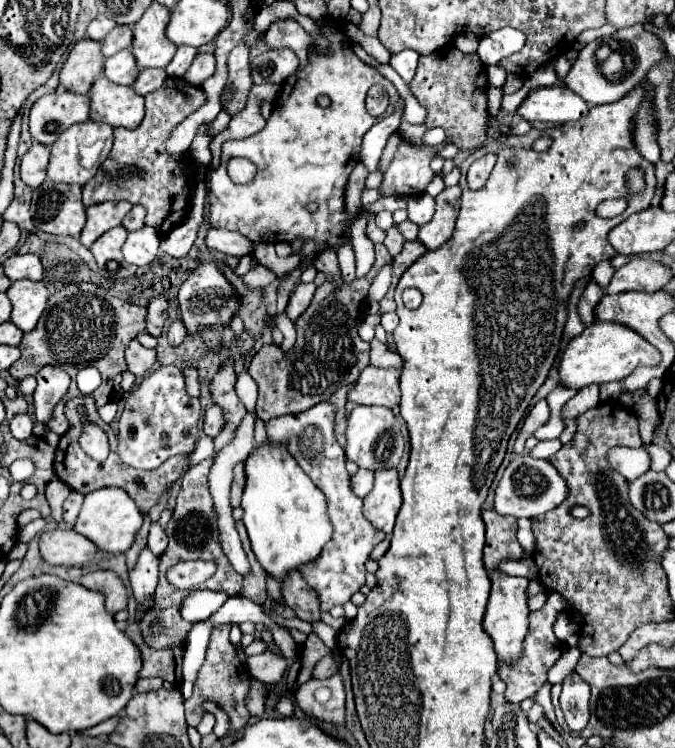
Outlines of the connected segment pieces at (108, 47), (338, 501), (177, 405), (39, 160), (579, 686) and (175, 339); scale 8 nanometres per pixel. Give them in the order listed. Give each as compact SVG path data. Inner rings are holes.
M116 25L102 41L102 55L110 57L132 45L132 29L128 25Z
M328 401L314 405L312 409L296 415L282 415L266 423L268 439L280 441L294 455L304 473L314 481L314 485L324 493L328 501L328 517L334 527L332 541L328 541L320 557L312 565L300 569L304 581L320 597L320 611L330 611L334 605L344 605L350 597L364 585L364 563L370 551L386 539L386 533L376 533L376 529L362 515L362 499L350 489L350 475L346 471L344 449L334 437L334 407Z
M158 367L130 391L118 421L118 457L134 469L156 469L174 455L190 455L200 437L200 405L186 393L178 367Z
M32 143L32 147L28 149L28 153L22 157L20 163L20 177L22 181L36 189L42 185L42 181L46 179L46 169L48 169L48 155L50 155L50 147L42 145L42 143Z
M576 673L562 683L562 711L573 731L581 731L590 719L590 687Z
M174 321L174 323L170 325L170 329L168 329L168 343L170 343L172 347L176 347L176 345L180 345L180 343L184 341L184 337L186 337L186 327L184 327L184 323L182 323L182 321Z

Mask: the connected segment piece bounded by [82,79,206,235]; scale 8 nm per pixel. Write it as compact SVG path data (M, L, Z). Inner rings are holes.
M172 81L146 97L146 115L136 129L114 129L114 147L108 159L102 163L98 173L84 185L82 203L86 207L126 199L134 205L146 209L146 225L158 229L162 235L178 225L188 213L188 197L194 187L194 173L186 157L168 159L164 151L164 141L170 131L184 121L192 111L196 111L204 101L206 93L198 87L190 87L186 81Z

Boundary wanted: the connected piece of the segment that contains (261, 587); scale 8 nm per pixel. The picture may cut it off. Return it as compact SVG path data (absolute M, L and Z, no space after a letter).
M235 521L235 525L252 570L250 577L244 577L242 595L248 597L250 601L258 603L258 605L264 605L264 601L266 601L266 573L264 573L264 569L260 569L260 563L256 560L251 549L248 533L243 522Z

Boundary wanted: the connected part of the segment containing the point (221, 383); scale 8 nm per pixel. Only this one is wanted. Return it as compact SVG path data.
M230 359L226 365L222 365L216 375L210 381L210 393L214 399L214 405L218 405L224 411L226 417L226 425L220 431L218 437L214 437L214 451L220 453L220 449L224 449L224 445L228 445L240 425L240 421L246 415L246 407L242 405L242 401L238 399L236 391L234 391L234 383L236 383L236 371L234 371L234 361Z

